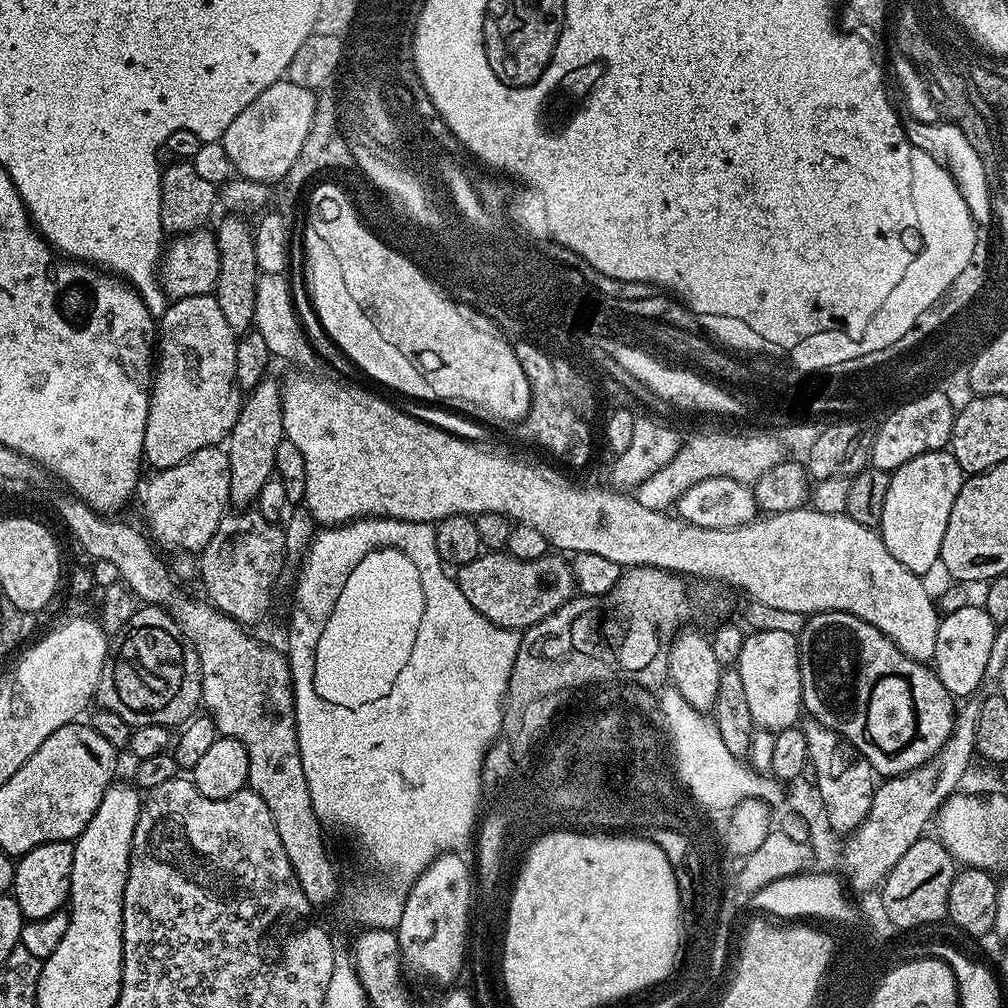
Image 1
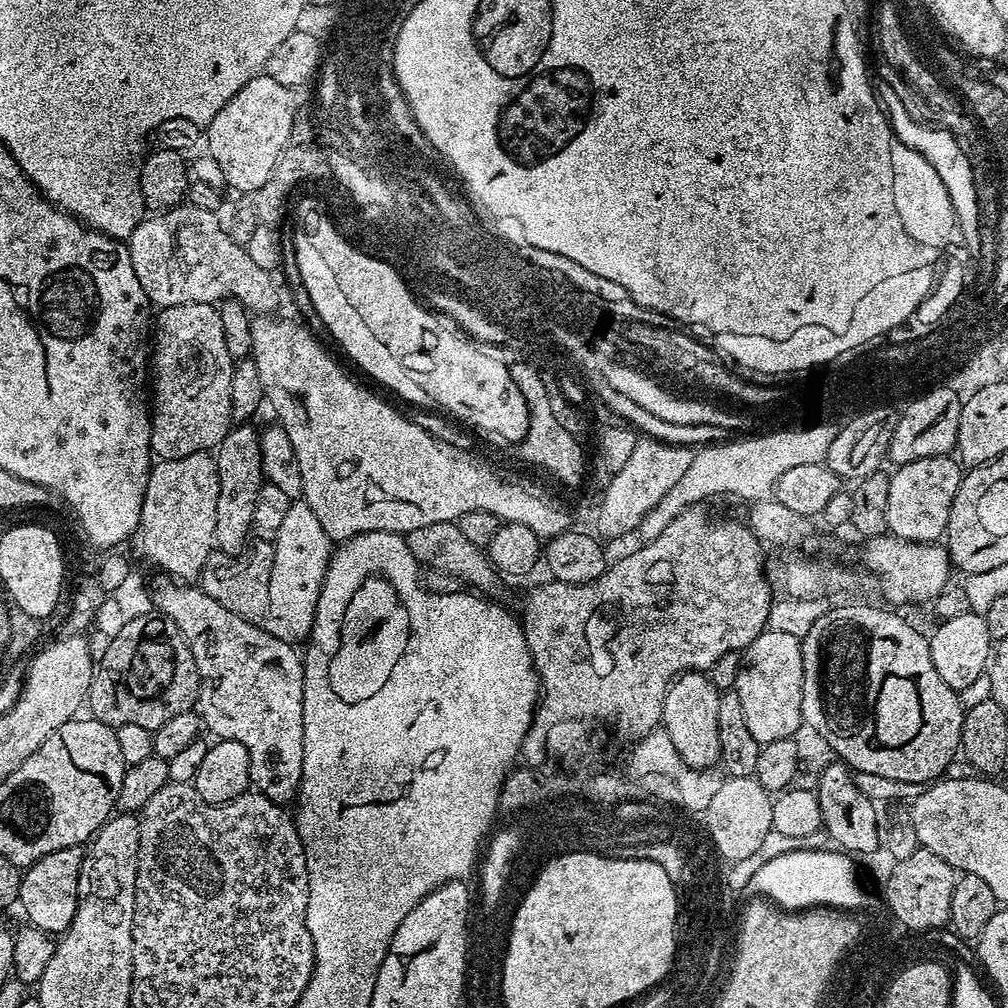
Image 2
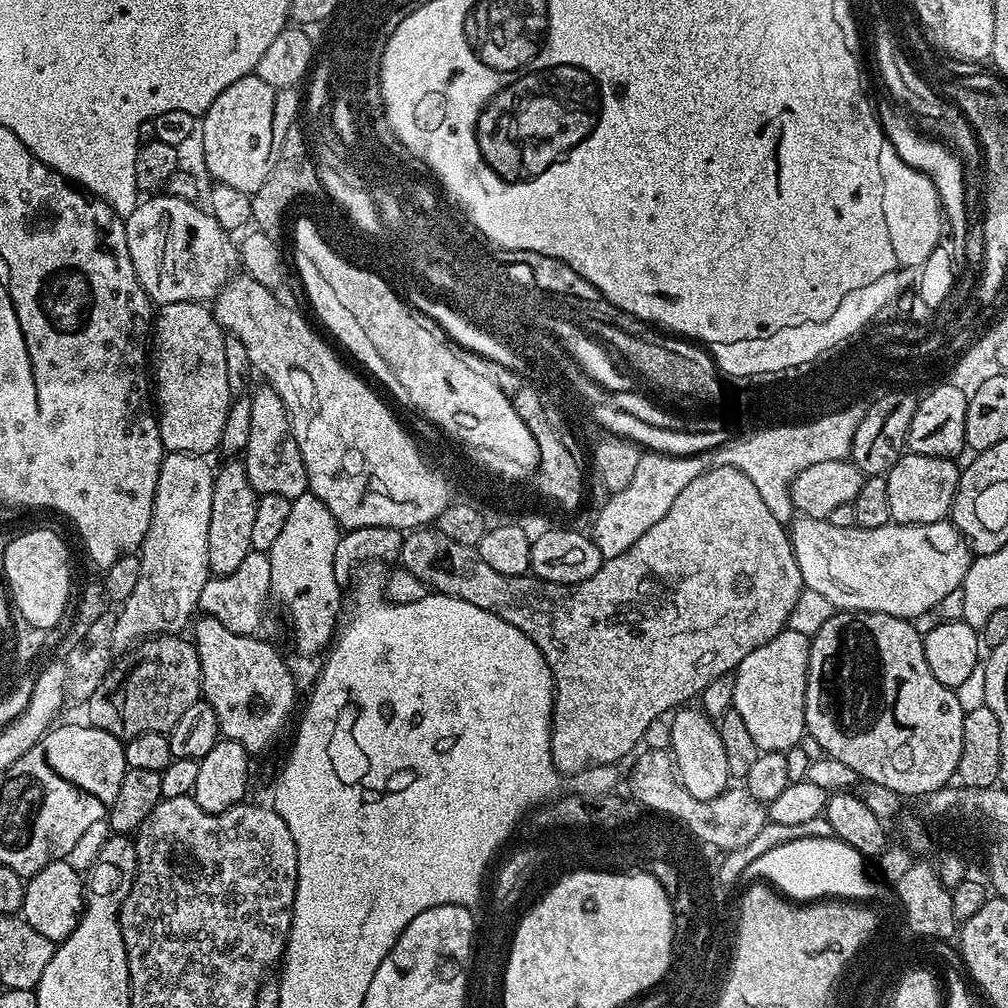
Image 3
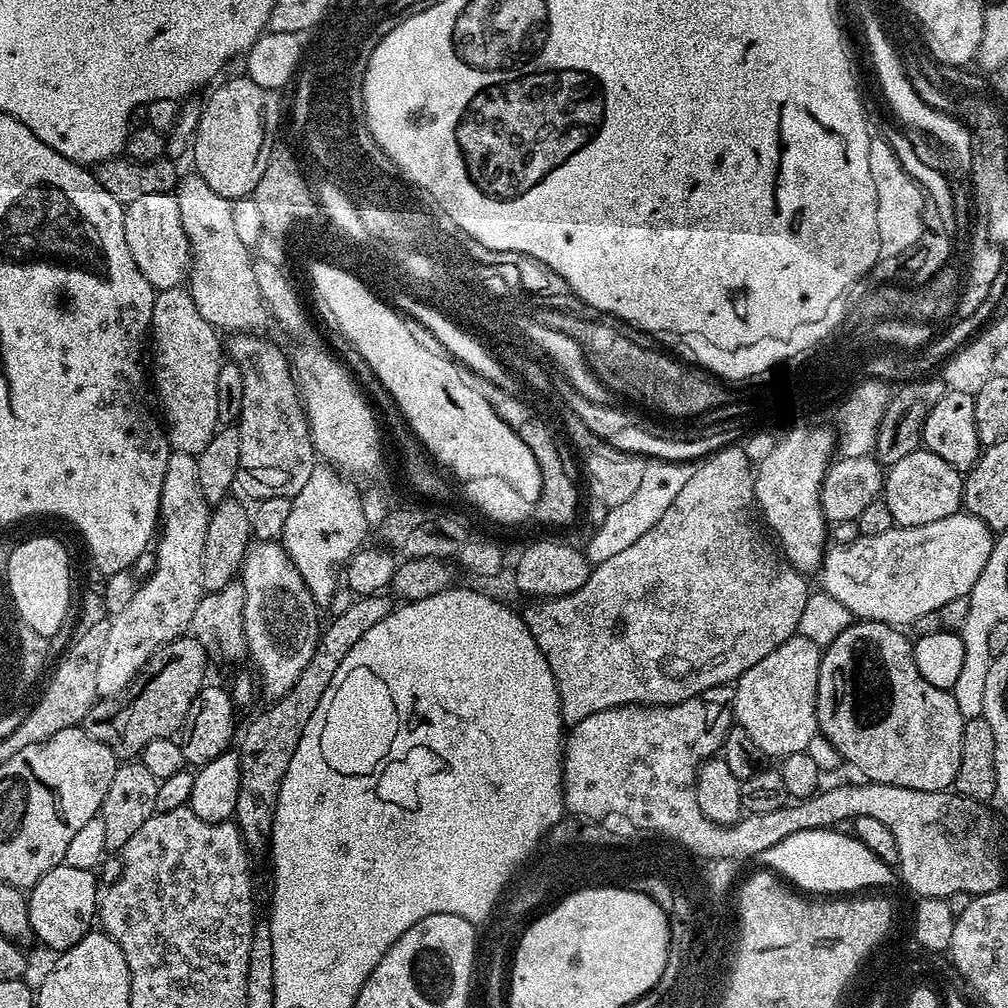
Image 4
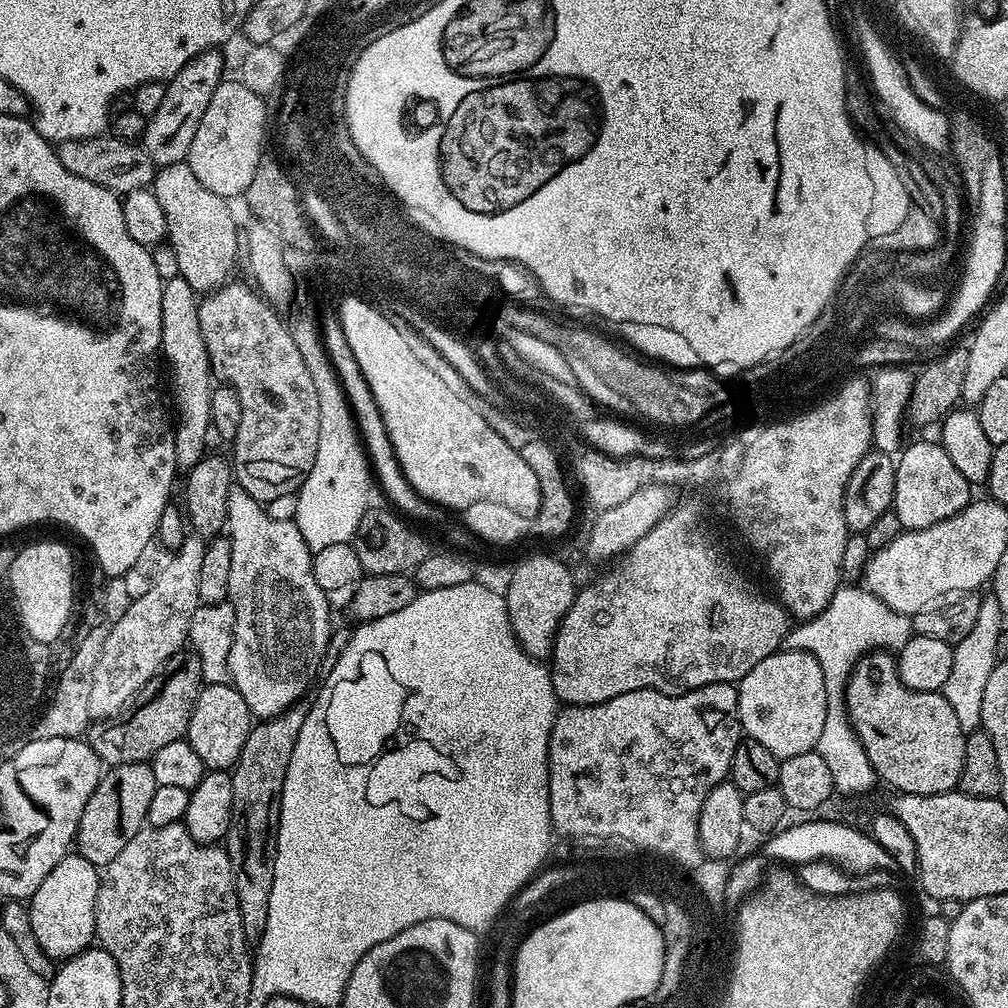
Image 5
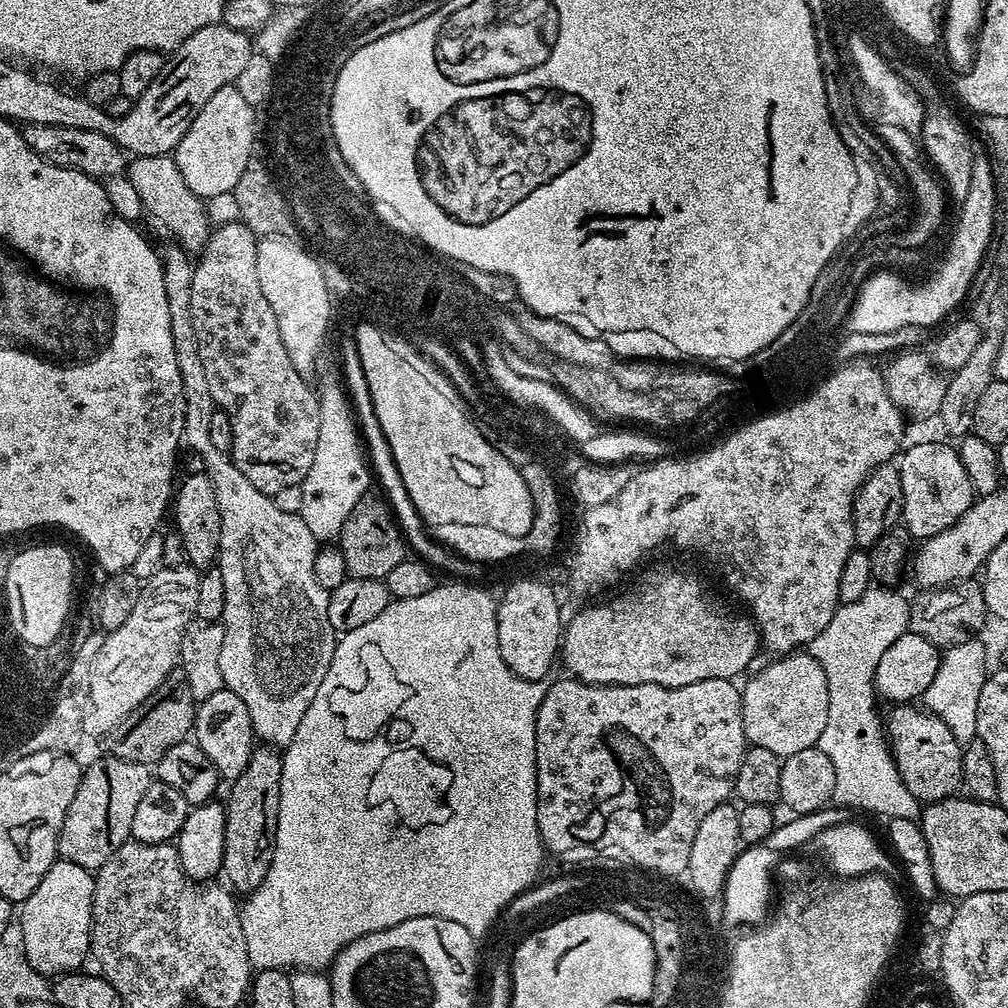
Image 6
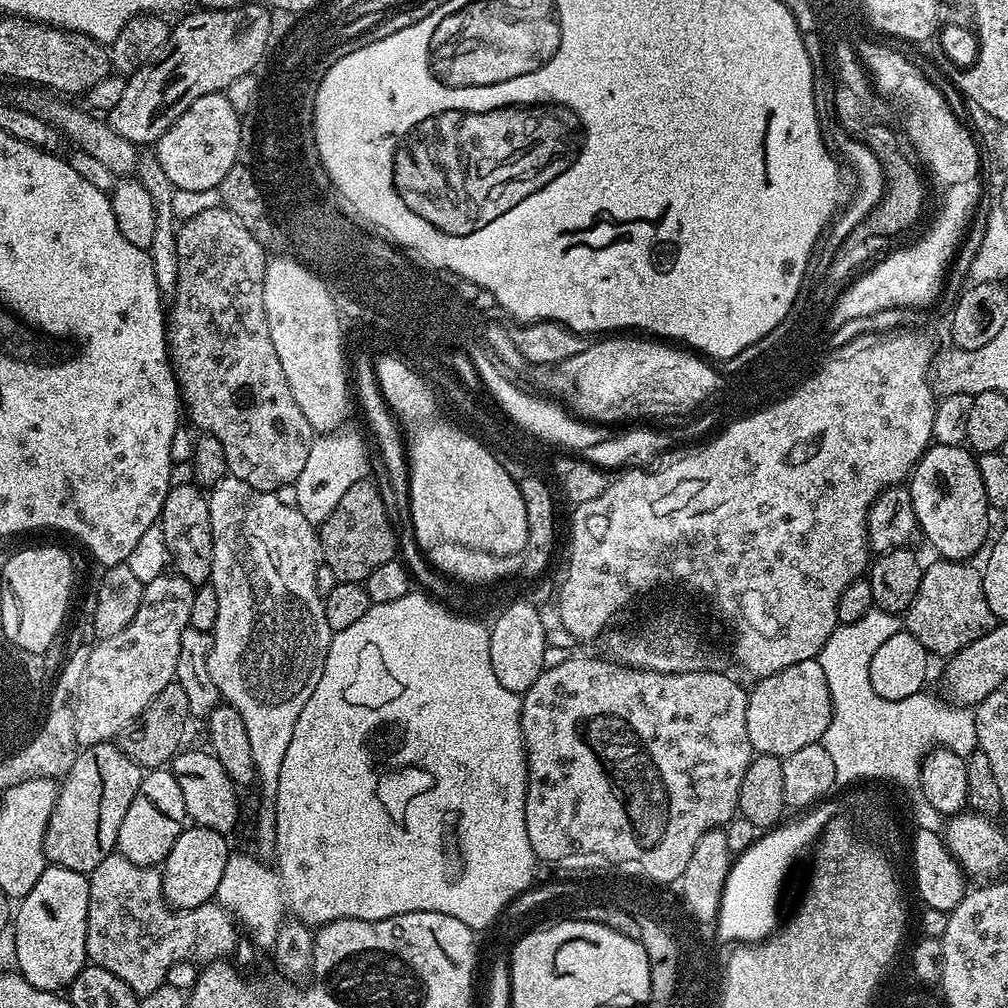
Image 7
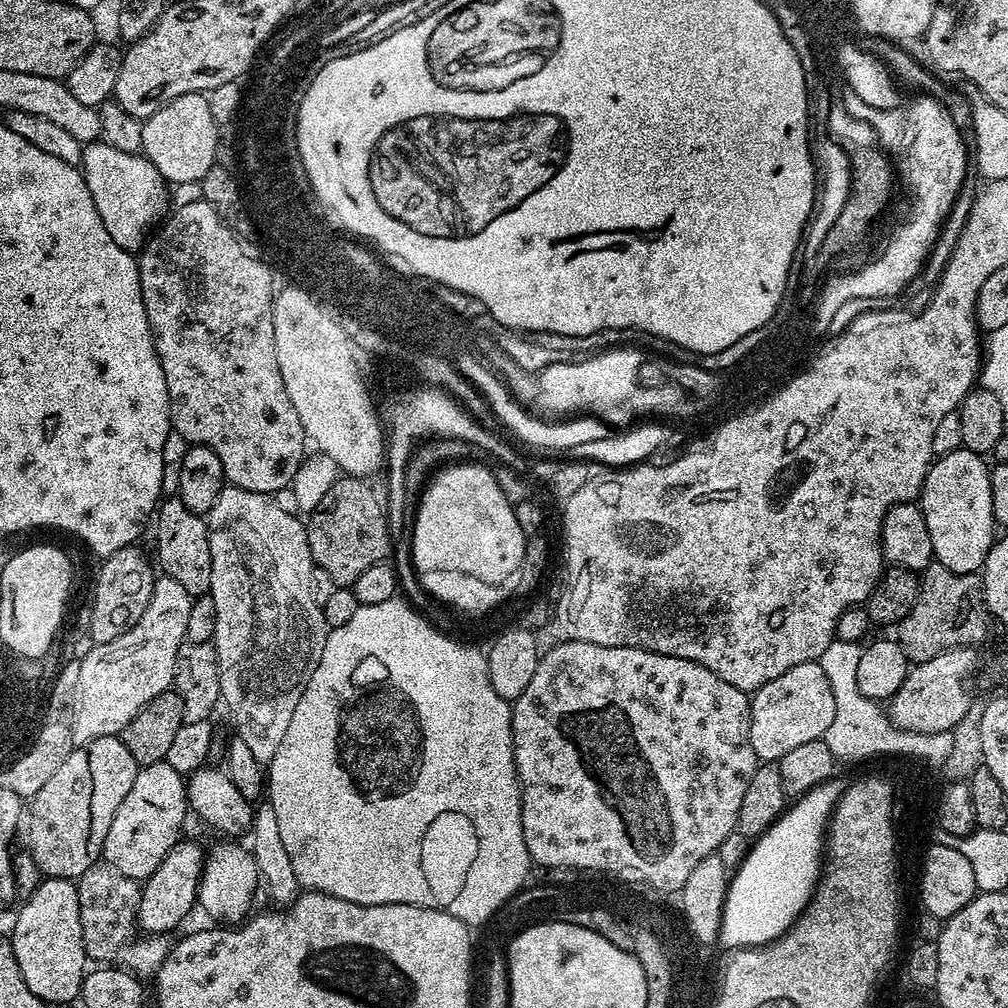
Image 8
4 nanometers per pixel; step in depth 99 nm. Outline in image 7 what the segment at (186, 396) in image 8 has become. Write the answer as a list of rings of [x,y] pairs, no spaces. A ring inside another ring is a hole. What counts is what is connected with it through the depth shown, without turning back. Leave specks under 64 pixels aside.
[[[215,206],[216,208],[204,208],[201,212],[196,212],[188,221],[179,225],[177,240],[177,262],[178,272],[176,274],[176,287],[171,293],[172,306],[170,302],[170,311],[166,316],[166,335],[168,337],[168,350],[172,362],[172,369],[176,371],[176,383],[180,386],[180,395],[183,403],[186,405],[186,412],[192,415],[194,423],[200,427],[201,433],[218,438],[218,442],[222,442],[222,446],[226,450],[226,462],[228,463],[228,471],[231,475],[238,477],[242,482],[246,482],[250,486],[254,486],[254,490],[262,490],[263,492],[277,492],[280,487],[287,484],[295,484],[298,474],[302,474],[302,468],[306,466],[306,458],[310,458],[310,446],[314,439],[314,430],[310,426],[310,422],[306,418],[306,414],[302,414],[302,406],[298,406],[298,402],[294,400],[294,394],[290,390],[290,382],[286,380],[286,373],[282,370],[282,362],[278,358],[277,351],[274,350],[274,338],[270,338],[270,322],[266,322],[266,302],[264,301],[264,275],[268,269],[269,257],[266,255],[264,248],[258,246],[258,242],[254,242],[254,238],[250,234],[250,230],[246,230],[246,226],[242,226],[242,222],[238,222],[238,218],[234,218],[234,214],[230,214],[230,210],[223,206]]]

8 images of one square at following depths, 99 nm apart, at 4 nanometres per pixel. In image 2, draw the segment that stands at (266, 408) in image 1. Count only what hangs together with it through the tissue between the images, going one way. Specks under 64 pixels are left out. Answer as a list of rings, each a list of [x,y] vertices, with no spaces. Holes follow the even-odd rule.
[[[251,423],[236,424],[222,438],[220,445],[214,449],[216,465],[218,466],[218,514],[214,514],[215,547],[225,556],[237,556],[244,551],[250,540],[252,523],[254,522],[255,502],[258,500],[259,490],[266,483],[262,470],[262,446],[260,432],[252,429]]]

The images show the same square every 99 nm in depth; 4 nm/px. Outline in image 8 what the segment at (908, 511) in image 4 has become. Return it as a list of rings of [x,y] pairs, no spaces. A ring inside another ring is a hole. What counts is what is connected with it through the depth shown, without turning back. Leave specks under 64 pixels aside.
[[[966,447],[933,459],[918,497],[926,526],[930,529],[935,563],[946,566],[946,570],[954,570],[954,574],[979,573],[988,551],[998,539],[992,474],[990,464],[984,460],[987,459],[981,453]]]

